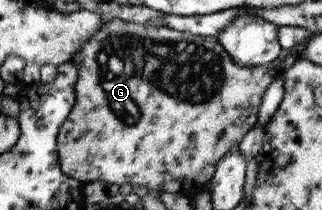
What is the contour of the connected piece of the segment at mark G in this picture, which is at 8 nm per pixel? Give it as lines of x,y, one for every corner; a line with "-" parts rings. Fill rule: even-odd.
105,17
105,19
107,19
106,27
96,31
96,35
82,45
82,51
76,52
71,59
72,63
78,63
78,71
82,71
82,75
78,75
78,107
74,107
74,111
69,113
70,119
65,119
66,123
62,122
62,131
59,131
57,136
58,151
62,151
61,170
84,183
107,181
122,187
145,185
148,191
157,193
162,191
188,193
196,190
202,183
207,183
214,178
217,163
228,155
230,150
237,149
246,132
257,125
262,96
268,89
268,83
272,83
268,67
264,65
238,67
232,56
213,36
191,35
168,27
126,22
118,17

